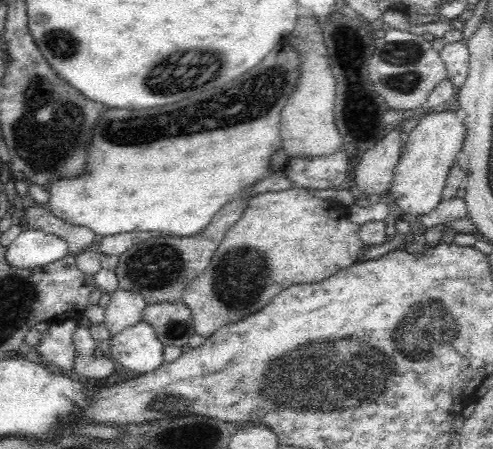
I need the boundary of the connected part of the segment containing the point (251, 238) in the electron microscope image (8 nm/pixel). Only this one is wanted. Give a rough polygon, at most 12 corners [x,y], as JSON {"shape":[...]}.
{"shape":[[292,187],[252,197],[181,301],[194,330],[356,264],[361,226]]}

